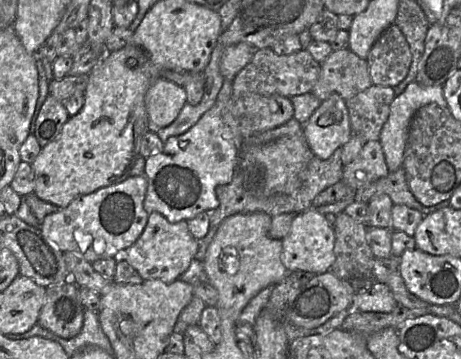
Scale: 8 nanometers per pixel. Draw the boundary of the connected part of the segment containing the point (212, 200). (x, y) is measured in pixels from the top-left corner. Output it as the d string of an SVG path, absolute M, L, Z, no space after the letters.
M224 80L215 104L202 115L197 123L185 133L171 136L163 145L161 153L146 158L145 176L147 191L144 199L144 208L150 214L159 212L169 222L188 221L204 211L212 211L219 206L215 193L218 185L231 182L236 168L238 168L239 145L236 144L230 130L222 120L222 110L231 98L232 83Z

